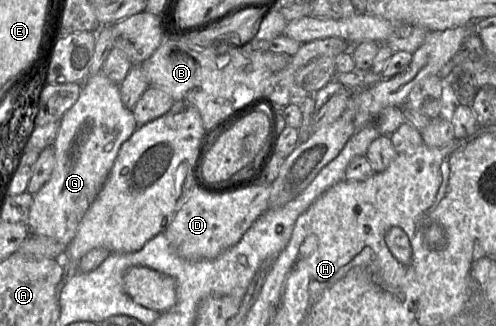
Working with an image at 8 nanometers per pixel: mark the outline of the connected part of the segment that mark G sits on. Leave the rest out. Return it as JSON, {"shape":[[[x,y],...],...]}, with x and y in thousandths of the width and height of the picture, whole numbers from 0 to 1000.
{"shape":[[[206,218],[177,236],[157,307],[121,365],[107,439],[111,509],[97,558],[67,601],[54,675],[60,715],[139,748],[216,555],[242,451],[276,393],[266,334],[256,334],[244,307],[240,261]]]}

